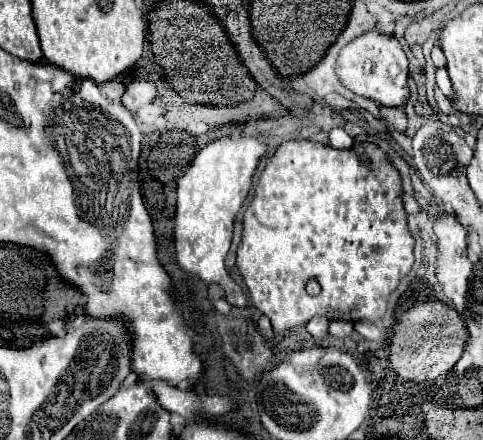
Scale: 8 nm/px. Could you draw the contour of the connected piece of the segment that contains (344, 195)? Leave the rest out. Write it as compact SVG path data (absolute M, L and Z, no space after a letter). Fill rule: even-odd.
M312 141L282 143L256 183L256 195L244 213L242 245L238 247L236 265L250 289L250 303L270 317L276 333L306 325L314 315L324 315L330 321L378 321L386 313L390 293L412 269L414 239L408 231L406 211L400 199L400 173L390 165L380 147L372 143L362 143L362 147L372 167L362 167L354 149L334 149ZM308 279L320 283L320 295L310 297L306 293Z

